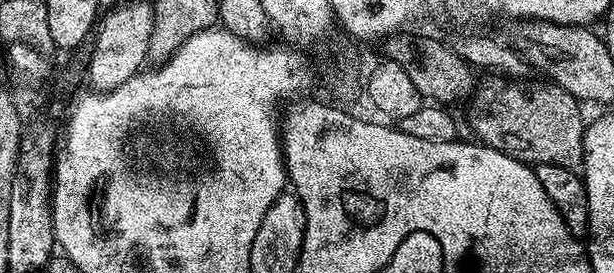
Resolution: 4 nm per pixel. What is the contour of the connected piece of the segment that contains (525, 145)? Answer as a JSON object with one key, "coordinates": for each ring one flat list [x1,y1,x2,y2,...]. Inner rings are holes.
{"coordinates":[[498,75,486,79,488,81,474,90,469,101,471,129,482,144,532,167,553,163,557,167,582,170,585,120,578,99,560,85,546,80,508,79]]}

